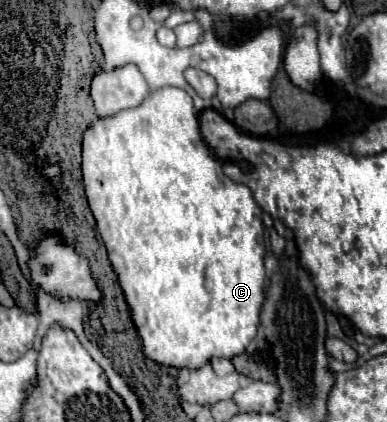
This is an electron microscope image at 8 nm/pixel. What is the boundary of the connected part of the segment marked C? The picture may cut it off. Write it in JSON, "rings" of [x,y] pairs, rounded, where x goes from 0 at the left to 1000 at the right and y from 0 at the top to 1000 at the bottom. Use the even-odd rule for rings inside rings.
{"rings":[[[419,206],[393,216],[351,258],[320,258],[289,277],[253,277],[222,310],[212,334],[209,403],[214,441],[227,486],[243,505],[253,552],[264,557],[264,571],[279,590],[279,614],[305,647],[310,680],[320,685],[326,713],[341,732],[346,770],[367,799],[372,836],[419,865],[444,870],[486,870],[512,874],[522,870],[543,846],[579,846],[599,851],[605,841],[620,841],[636,818],[661,799],[667,770],[672,770],[672,737],[682,723],[693,666],[687,666],[687,637],[682,637],[682,538],[677,538],[677,495],[661,486],[646,448],[636,438],[605,434],[589,424],[574,405],[574,386],[558,382],[553,363],[537,353],[537,344],[522,334],[517,320],[517,291],[512,268],[501,258],[496,230],[460,206]]]}

